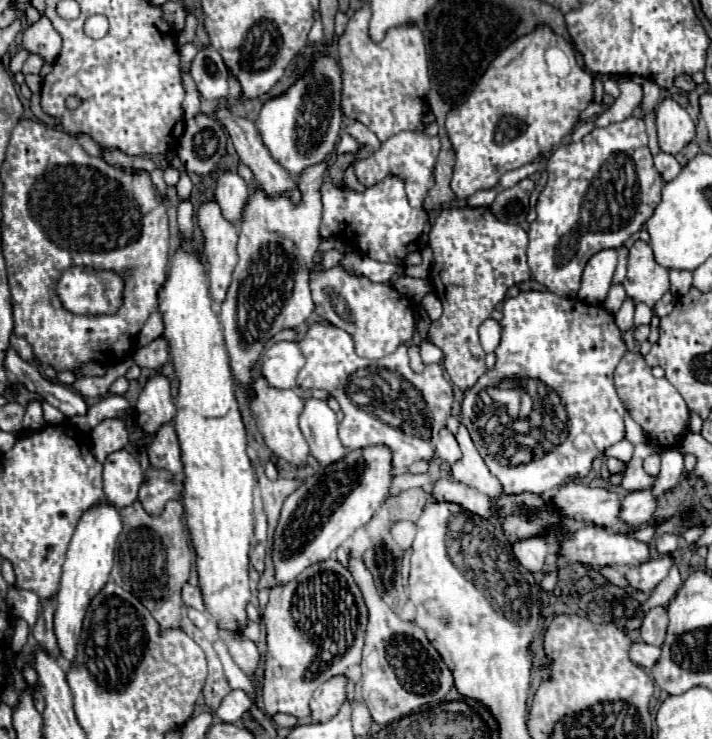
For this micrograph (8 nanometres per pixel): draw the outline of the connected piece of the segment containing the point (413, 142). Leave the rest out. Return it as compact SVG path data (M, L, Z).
M401 131L401 133L393 135L391 139L383 141L381 147L373 155L369 155L365 159L355 159L353 169L355 169L359 183L363 183L365 187L373 187L377 181L383 181L389 175L399 177L405 183L409 205L419 209L421 203L425 201L429 189L433 189L433 185L435 185L434 166L440 148L441 146L436 146L436 136L430 137L425 133L417 133L417 131Z

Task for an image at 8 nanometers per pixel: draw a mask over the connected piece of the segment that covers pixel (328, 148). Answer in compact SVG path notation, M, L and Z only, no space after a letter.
M317 53L313 67L287 93L263 105L257 129L271 157L293 177L299 177L307 167L327 161L329 153L335 151L341 135L341 117L341 71L333 57Z

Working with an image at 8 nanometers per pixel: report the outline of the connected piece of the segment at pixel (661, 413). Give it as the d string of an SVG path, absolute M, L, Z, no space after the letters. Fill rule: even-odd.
M629 351L623 355L615 369L615 389L629 415L649 433L653 443L673 447L683 439L689 425L689 409L679 391L667 379L655 379L651 375L651 367L645 363L641 353Z

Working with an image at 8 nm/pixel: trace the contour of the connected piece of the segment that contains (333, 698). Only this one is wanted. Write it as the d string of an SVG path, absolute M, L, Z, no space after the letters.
M333 677L313 693L313 699L309 705L313 723L329 721L329 717L333 717L339 711L339 707L345 701L345 695L347 695L345 687L347 687L345 677Z

